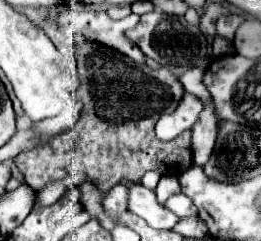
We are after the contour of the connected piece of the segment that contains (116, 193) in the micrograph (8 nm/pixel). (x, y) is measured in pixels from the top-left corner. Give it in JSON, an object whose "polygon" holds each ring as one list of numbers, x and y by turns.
{"polygon":[[119,183,119,185,111,187,107,197,103,199,103,207,105,207,105,213,109,217,121,215,127,209,127,185]]}

